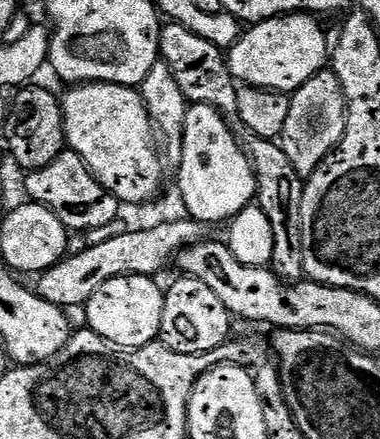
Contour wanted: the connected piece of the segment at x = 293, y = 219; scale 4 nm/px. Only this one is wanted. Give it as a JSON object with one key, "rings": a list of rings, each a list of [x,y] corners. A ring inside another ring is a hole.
{"rings":[[[167,22],[160,33],[158,53],[161,62],[166,63],[168,69],[172,69],[172,77],[176,77],[176,85],[180,85],[180,93],[184,93],[187,104],[199,103],[200,105],[212,105],[216,108],[220,117],[224,117],[224,121],[236,137],[236,141],[242,146],[243,153],[250,158],[250,164],[254,166],[254,172],[258,178],[256,206],[266,214],[268,221],[272,221],[273,270],[279,272],[283,280],[301,280],[306,274],[304,269],[304,237],[302,236],[302,218],[300,217],[300,209],[304,205],[304,189],[306,188],[304,176],[292,165],[292,161],[288,161],[288,153],[284,153],[281,142],[265,139],[252,133],[252,129],[248,129],[248,125],[244,125],[244,121],[240,121],[239,84],[230,71],[230,65],[223,48],[212,45],[212,41],[204,41],[204,37],[196,37],[196,33],[184,29],[184,25]]]}

